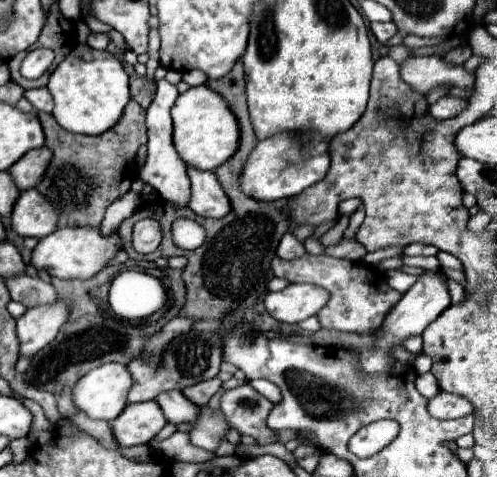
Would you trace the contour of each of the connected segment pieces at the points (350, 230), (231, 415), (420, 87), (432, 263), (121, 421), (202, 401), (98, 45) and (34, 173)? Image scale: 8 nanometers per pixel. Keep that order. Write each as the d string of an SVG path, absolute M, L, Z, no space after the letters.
M359 207L353 215L351 215L351 221L349 221L349 227L347 227L347 231L345 231L345 235L349 237L349 239L355 239L355 231L357 231L357 227L363 223L363 219L365 219L365 209L363 207Z
M239 385L235 389L229 389L229 391L225 391L225 399L221 399L221 409L227 413L225 417L227 417L229 425L233 429L237 429L241 435L255 437L259 445L273 443L273 431L267 427L267 415L271 411L271 407L273 407L273 403L249 385Z
M409 57L401 63L401 79L419 93L429 93L437 85L473 87L475 73L463 65L453 65L445 57Z
M403 255L403 265L413 265L413 267L421 267L421 269L431 269L431 271L437 271L441 269L441 263L437 257L407 257Z
M155 401L131 403L111 423L111 431L121 447L131 447L149 443L165 423L167 421Z
M215 377L215 379L209 379L209 381L201 381L197 385L191 385L189 389L183 389L183 395L193 401L193 405L197 407L203 407L209 403L209 399L221 389L221 379Z
M91 33L87 39L87 45L93 49L107 49L109 45L109 35L107 33Z
M47 147L41 149L33 149L29 153L25 153L25 157L21 157L21 161L17 161L17 165L13 165L13 169L9 169L9 175L13 177L15 185L25 191L25 189L33 189L39 179L43 177L47 165L51 159L51 151Z

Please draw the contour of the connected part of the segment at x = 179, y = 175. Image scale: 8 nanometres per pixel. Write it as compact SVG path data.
M157 81L157 91L155 97L147 109L147 133L149 133L149 157L145 161L145 165L139 169L139 177L153 185L161 197L165 197L165 201L173 201L179 209L189 207L189 175L187 175L187 167L183 165L183 161L179 159L177 151L173 149L173 141L171 141L171 115L169 109L173 107L175 99L177 99L177 87L173 87L169 81Z

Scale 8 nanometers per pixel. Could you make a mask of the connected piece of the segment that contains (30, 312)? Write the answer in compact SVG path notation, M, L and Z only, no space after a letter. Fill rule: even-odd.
M57 301L55 305L41 305L27 309L17 319L19 357L31 357L55 339L69 315L69 305Z

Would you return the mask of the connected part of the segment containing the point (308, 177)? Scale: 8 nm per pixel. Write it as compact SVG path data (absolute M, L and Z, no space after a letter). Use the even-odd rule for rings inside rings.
M279 133L265 141L259 141L245 159L245 169L241 169L241 189L257 201L279 201L293 197L303 189L325 179L329 171L329 153L325 141L301 141L293 133Z

